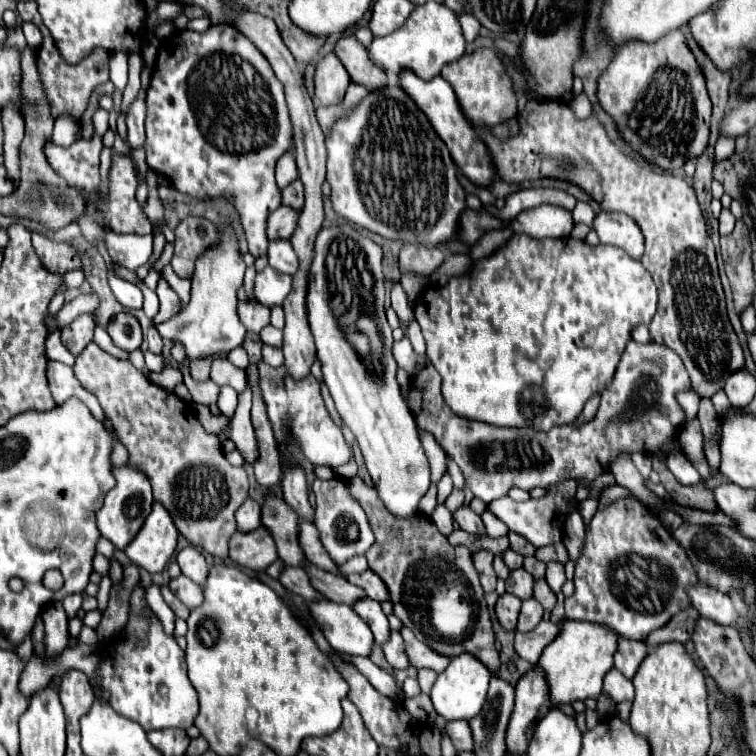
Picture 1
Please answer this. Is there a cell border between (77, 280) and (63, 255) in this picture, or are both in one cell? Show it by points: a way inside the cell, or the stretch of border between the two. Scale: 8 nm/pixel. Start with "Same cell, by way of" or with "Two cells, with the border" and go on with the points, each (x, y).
Two cells, with the border (62, 276), (63, 274), (66, 274), (68, 271), (81, 269)

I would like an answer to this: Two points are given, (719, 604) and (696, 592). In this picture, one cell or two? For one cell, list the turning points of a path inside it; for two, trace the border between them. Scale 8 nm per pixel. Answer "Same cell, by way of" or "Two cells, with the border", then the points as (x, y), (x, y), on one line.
Same cell, by way of (707, 600)

